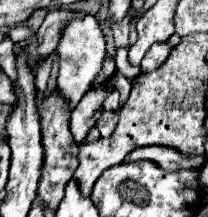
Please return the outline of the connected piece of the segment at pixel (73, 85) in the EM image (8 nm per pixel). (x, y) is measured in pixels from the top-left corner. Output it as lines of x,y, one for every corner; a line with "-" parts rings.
94,16
72,18
62,30
56,54
60,62
60,80
56,88
58,88
58,94
68,102
68,110
72,112
78,106
80,98
86,94
86,90
90,90
90,84
94,76
98,76
102,68
102,60
106,56
106,40
104,40
102,28
96,22
96,18

